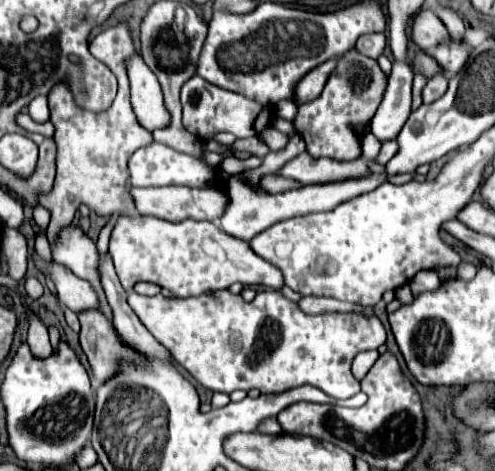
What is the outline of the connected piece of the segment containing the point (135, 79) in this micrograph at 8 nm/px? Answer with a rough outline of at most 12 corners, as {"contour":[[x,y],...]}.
{"contour":[[136,55],[128,61],[132,109],[150,133],[168,127],[160,83]]}

